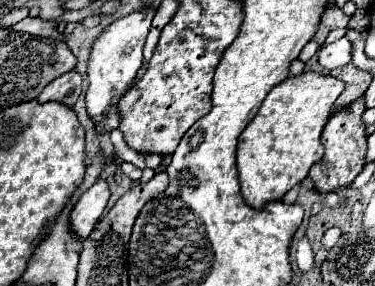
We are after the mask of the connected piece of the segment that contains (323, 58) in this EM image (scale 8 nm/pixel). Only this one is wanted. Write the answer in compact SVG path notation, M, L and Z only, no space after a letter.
M340 38L338 42L334 44L324 44L318 52L318 62L326 68L326 70L332 70L332 68L340 68L344 64L348 64L352 58L352 46L348 42L348 38Z

